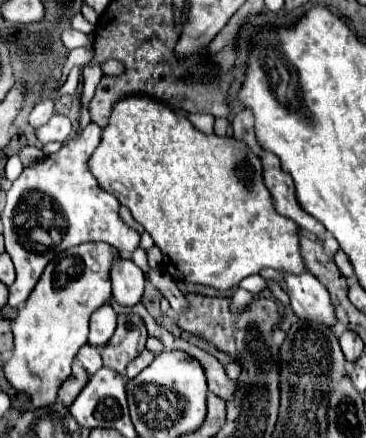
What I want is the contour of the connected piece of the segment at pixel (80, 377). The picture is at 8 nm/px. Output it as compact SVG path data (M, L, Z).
M74 361L74 367L72 367L70 377L62 383L62 389L58 389L58 399L62 401L62 405L68 407L76 399L76 395L84 389L86 383L88 383L86 369L78 361Z

